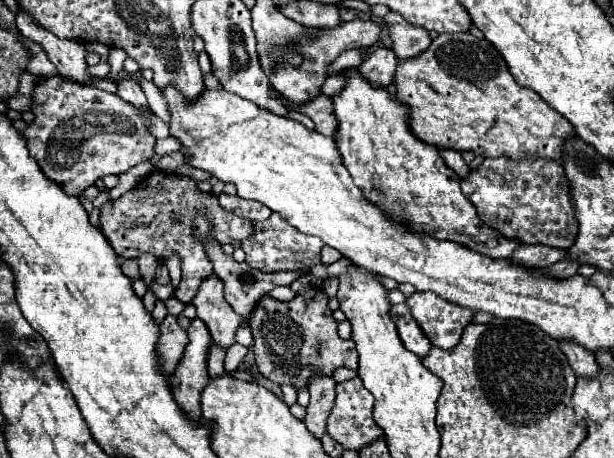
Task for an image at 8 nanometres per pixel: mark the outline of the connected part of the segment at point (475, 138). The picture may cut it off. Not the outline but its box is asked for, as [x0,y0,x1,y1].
[396,33,576,163]

